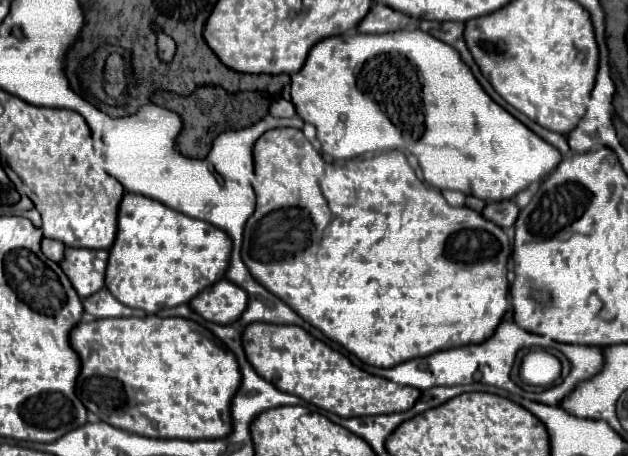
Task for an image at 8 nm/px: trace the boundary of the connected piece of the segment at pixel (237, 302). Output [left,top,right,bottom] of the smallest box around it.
[190,279,248,323]

